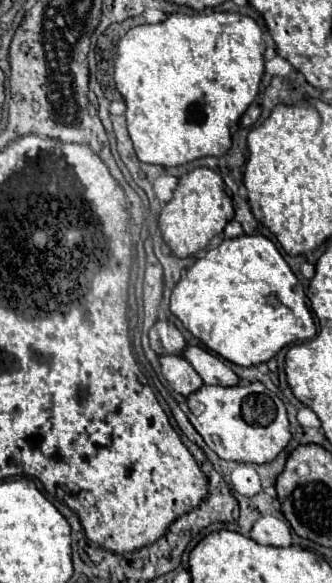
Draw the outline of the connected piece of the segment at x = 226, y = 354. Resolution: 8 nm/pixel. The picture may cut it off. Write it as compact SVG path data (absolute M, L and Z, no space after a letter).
M240 235L234 239L224 239L216 249L210 249L190 269L186 269L184 277L172 289L170 311L208 349L242 367L266 363L282 347L312 339L316 335L316 325L306 307L302 285L298 285L296 275L292 273L276 245L264 235Z

